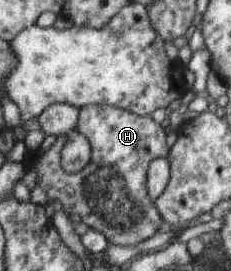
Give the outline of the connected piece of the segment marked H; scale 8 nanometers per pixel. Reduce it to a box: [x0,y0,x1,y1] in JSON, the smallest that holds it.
[37,105,168,246]

